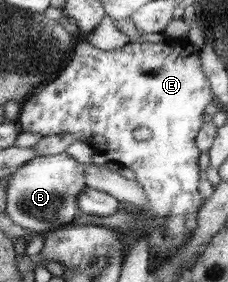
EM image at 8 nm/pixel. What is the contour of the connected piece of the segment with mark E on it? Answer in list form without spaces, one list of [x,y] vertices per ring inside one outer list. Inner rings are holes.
[[[167,36],[168,39],[164,43],[131,43],[125,44],[120,48],[113,51],[105,51],[95,47],[86,40],[78,41],[75,45],[74,54],[71,56],[69,63],[66,65],[65,70],[58,75],[56,80],[52,80],[45,84],[45,86],[39,87],[33,95],[31,95],[24,103],[20,104],[20,112],[16,118],[17,123],[21,128],[21,132],[36,132],[36,134],[42,134],[42,136],[55,135],[70,133],[73,134],[77,140],[86,142],[92,146],[96,152],[102,152],[105,154],[110,162],[114,161],[116,164],[120,164],[123,167],[130,168],[136,178],[134,180],[138,181],[142,188],[145,190],[145,195],[147,196],[147,202],[141,206],[140,209],[136,207],[132,208],[132,214],[136,215],[137,221],[134,225],[128,225],[123,227],[121,233],[123,234],[123,250],[124,254],[130,252],[131,248],[138,242],[141,236],[144,236],[147,245],[149,246],[150,258],[153,265],[160,264],[165,258],[175,255],[178,247],[189,237],[192,231],[188,231],[184,223],[189,218],[195,218],[197,212],[199,211],[200,204],[200,190],[198,190],[198,180],[200,180],[200,166],[198,166],[198,158],[200,158],[200,151],[197,147],[196,136],[198,131],[201,130],[202,123],[204,122],[204,108],[210,103],[212,103],[212,90],[210,90],[210,84],[202,72],[202,66],[200,66],[200,58],[198,58],[198,51],[196,47],[191,43],[182,43],[178,41],[178,38],[172,38]],[[146,126],[152,130],[152,137],[148,141],[136,141],[134,139],[135,128],[142,128]],[[146,219],[154,219],[153,224],[145,224],[143,221]]]

